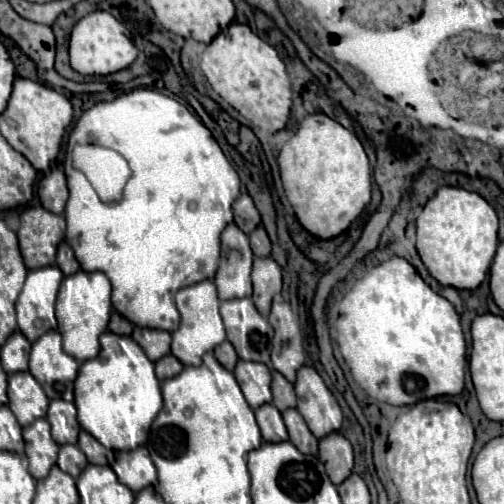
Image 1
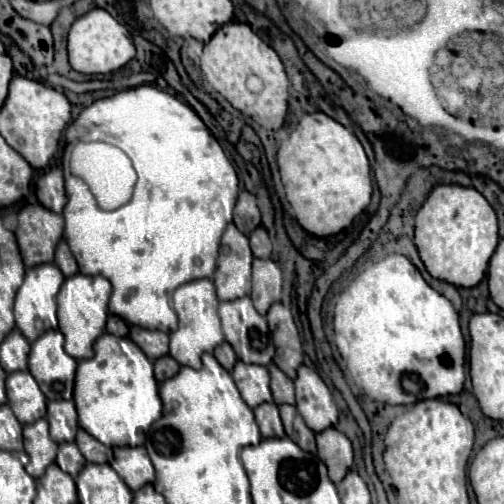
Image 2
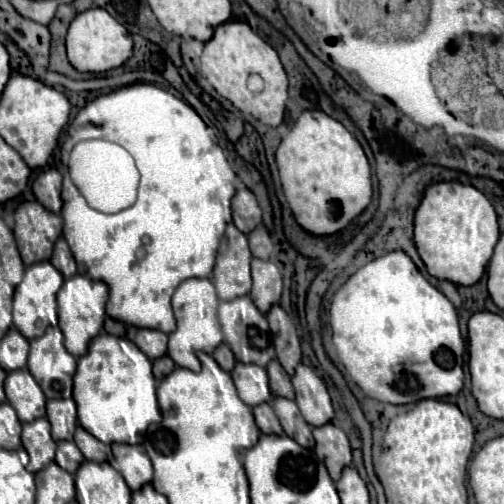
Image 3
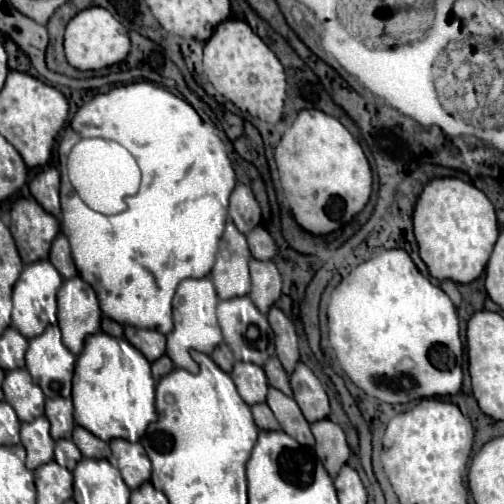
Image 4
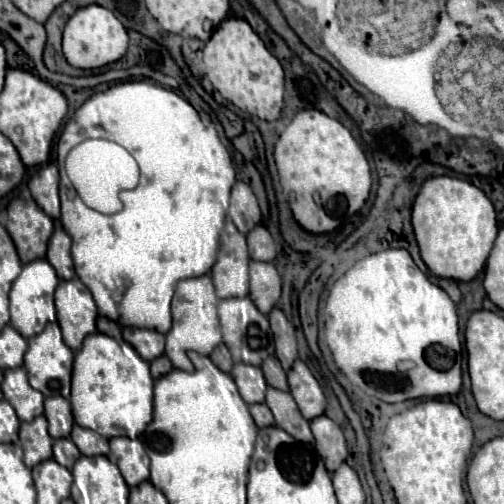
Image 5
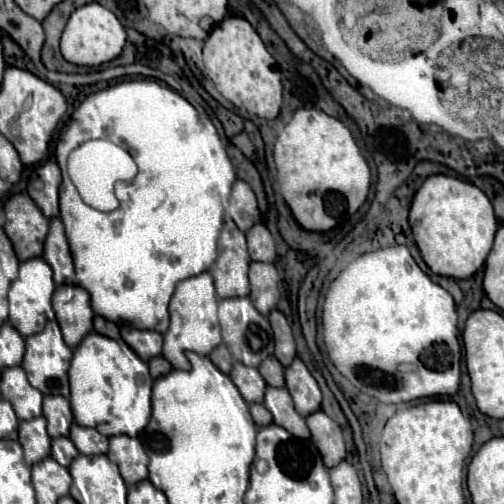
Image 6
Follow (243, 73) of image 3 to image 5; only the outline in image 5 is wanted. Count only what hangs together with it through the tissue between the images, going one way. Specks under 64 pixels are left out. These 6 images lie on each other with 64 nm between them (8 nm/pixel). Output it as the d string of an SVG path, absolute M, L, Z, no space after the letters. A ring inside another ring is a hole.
M231 7L228 8L228 16L226 16L226 19L224 18L224 22L218 24L212 38L206 42L204 70L206 70L206 76L212 82L212 86L226 100L230 100L236 108L246 110L246 112L258 116L260 120L278 120L280 118L280 110L282 110L282 104L284 104L284 70L282 70L280 62L266 50L264 42L250 28L250 24L234 15L233 12L231 13Z

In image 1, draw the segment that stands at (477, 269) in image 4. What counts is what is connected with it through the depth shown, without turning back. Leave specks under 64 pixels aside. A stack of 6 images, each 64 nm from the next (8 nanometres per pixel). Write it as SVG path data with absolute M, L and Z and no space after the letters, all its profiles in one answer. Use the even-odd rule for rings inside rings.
M444 186L430 198L416 218L416 248L428 272L442 284L458 290L474 290L486 278L494 260L499 219L496 211L482 196L464 188Z

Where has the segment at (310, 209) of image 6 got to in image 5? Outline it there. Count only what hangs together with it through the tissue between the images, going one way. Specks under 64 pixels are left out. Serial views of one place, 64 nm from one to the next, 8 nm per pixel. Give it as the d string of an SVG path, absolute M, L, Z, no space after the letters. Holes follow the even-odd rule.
M316 108L300 110L294 116L276 142L274 158L292 214L312 234L332 232L342 226L364 206L370 194L372 177L362 148L348 128Z

